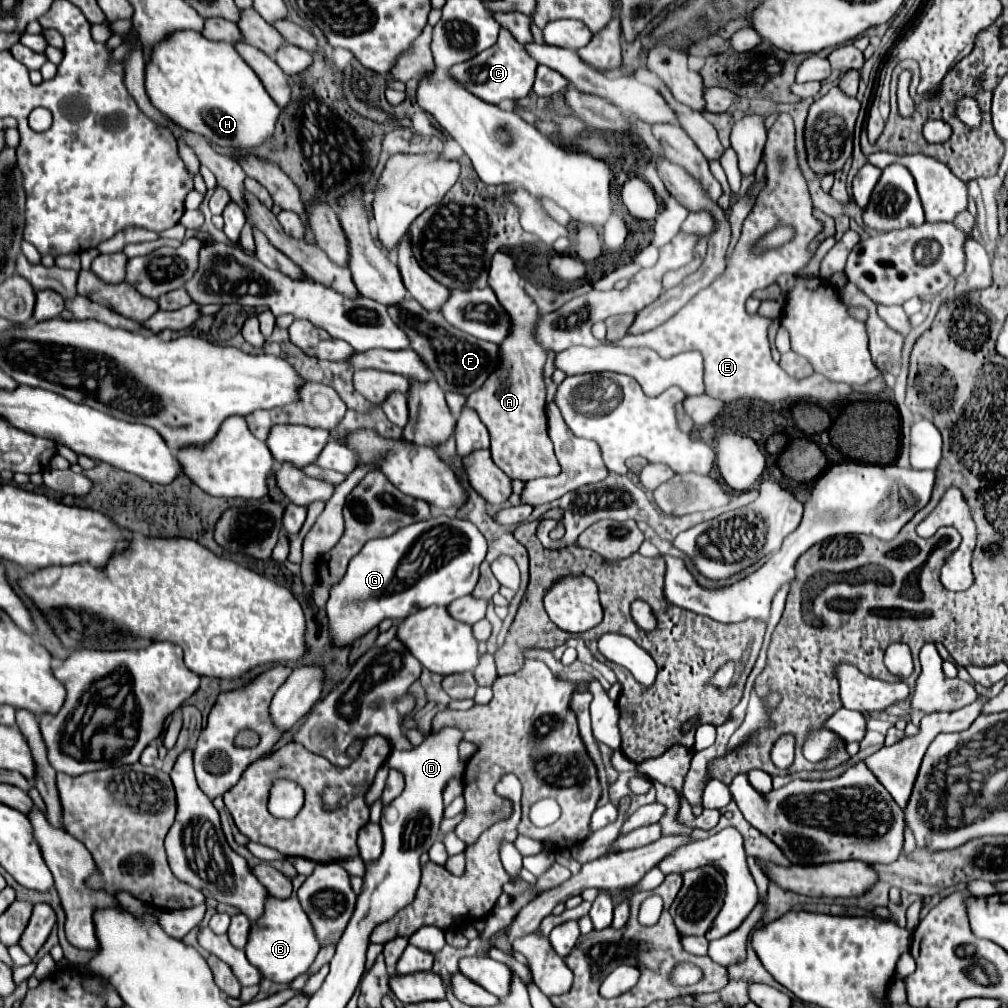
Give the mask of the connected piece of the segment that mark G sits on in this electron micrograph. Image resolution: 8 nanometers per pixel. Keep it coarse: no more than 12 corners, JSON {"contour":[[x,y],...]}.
{"contour":[[464,519],[372,539],[330,589],[336,645],[470,595],[486,557]]}

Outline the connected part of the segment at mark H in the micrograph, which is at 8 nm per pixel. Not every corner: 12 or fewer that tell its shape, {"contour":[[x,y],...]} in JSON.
{"contour":[[230,43],[154,47],[146,93],[176,125],[246,153],[280,109]]}

